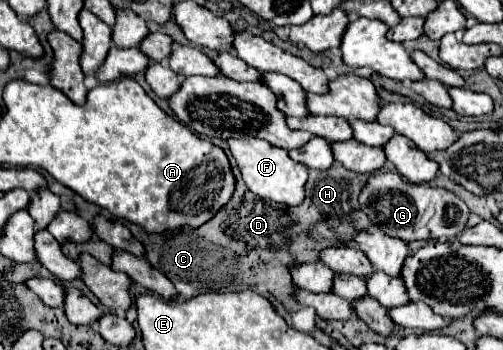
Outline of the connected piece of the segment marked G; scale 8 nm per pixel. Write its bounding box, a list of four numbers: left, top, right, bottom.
[361,171,469,241]

